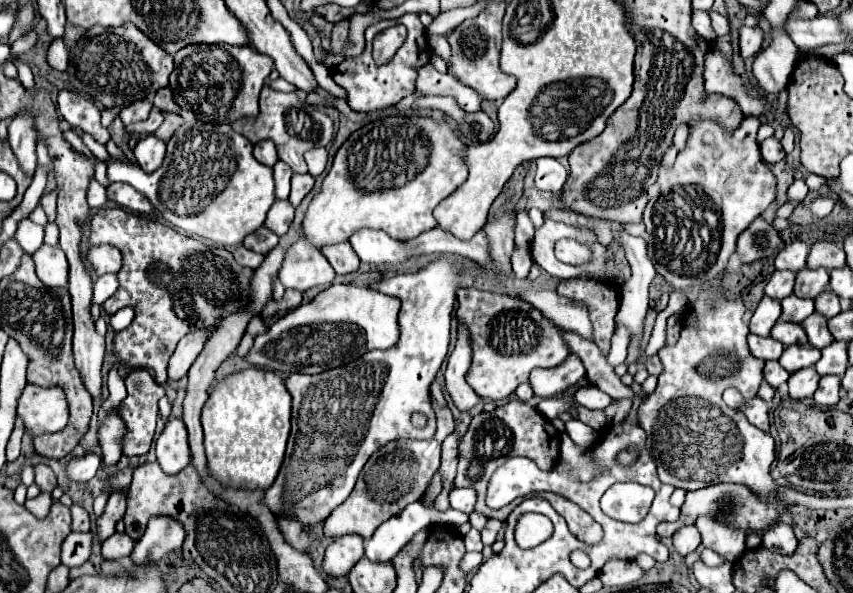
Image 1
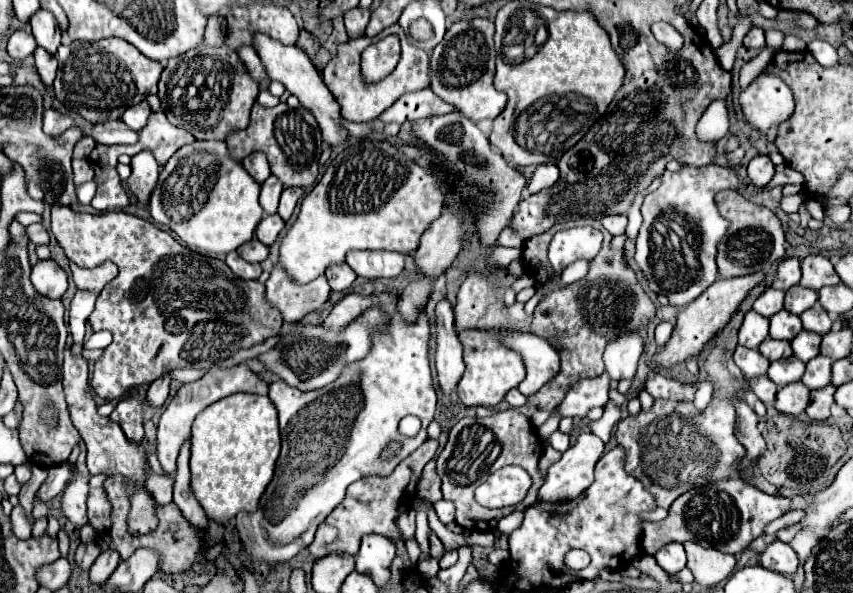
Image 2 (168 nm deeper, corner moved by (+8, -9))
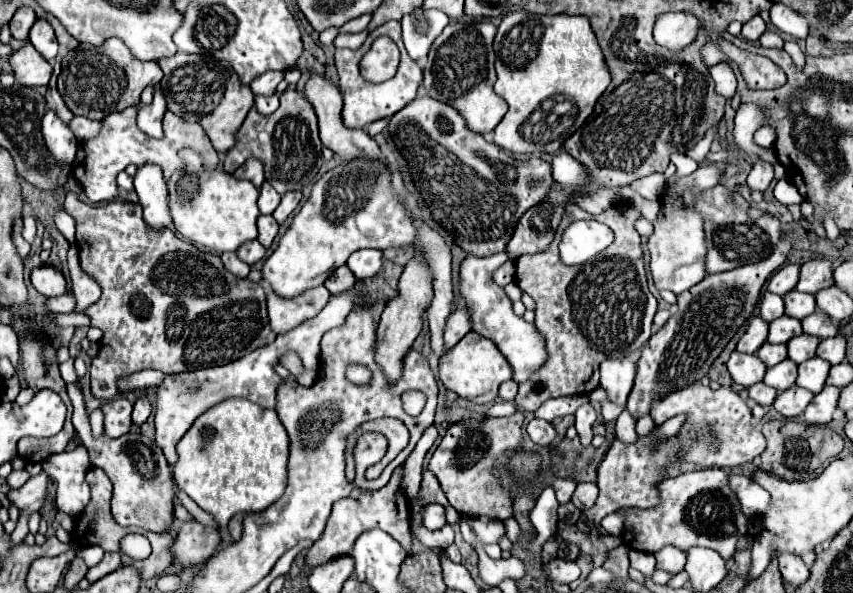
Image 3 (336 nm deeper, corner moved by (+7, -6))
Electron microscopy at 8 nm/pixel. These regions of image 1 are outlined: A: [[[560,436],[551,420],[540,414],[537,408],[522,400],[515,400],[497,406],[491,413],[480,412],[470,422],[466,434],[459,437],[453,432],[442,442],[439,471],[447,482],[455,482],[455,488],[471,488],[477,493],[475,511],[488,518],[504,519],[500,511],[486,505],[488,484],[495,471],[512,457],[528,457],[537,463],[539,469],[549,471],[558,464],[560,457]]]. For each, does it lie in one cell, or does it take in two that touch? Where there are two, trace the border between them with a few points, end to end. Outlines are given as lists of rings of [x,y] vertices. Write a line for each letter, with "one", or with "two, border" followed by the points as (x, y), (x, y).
A: two, border (461, 437), (457, 447), (457, 468), (454, 480)

